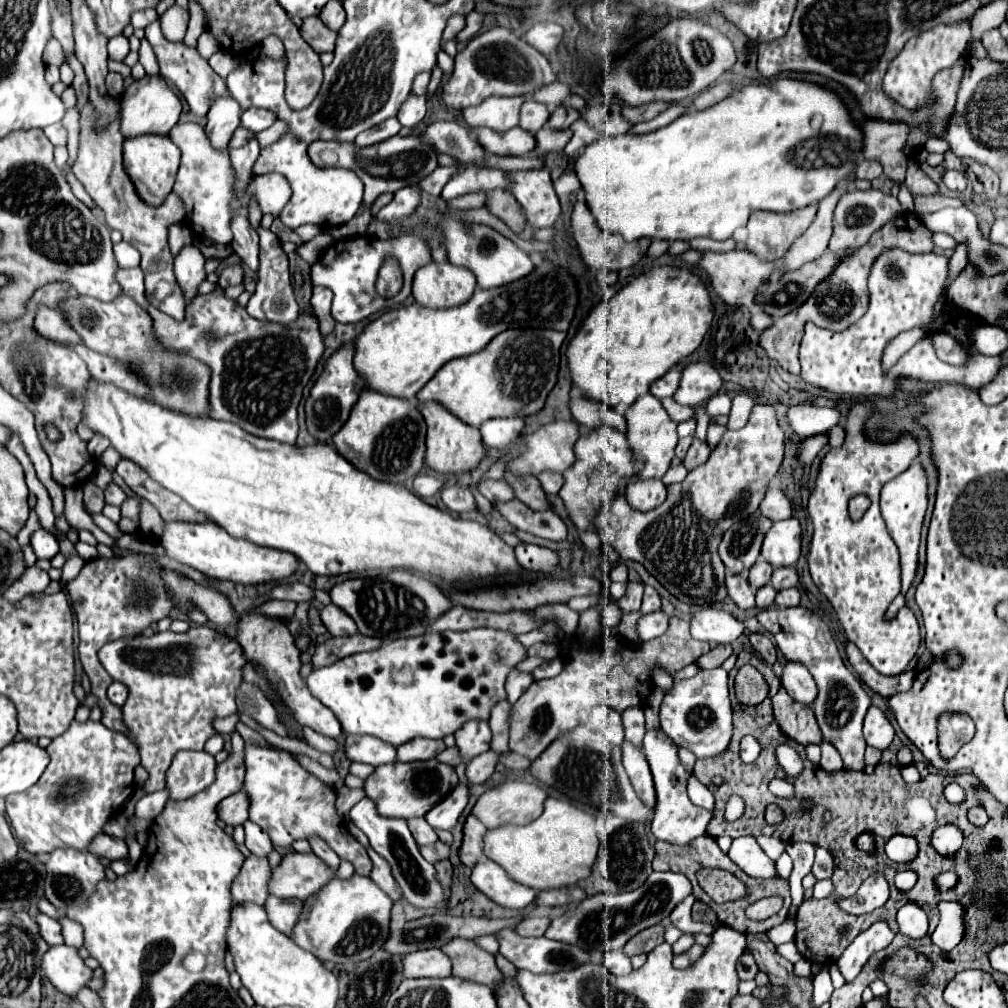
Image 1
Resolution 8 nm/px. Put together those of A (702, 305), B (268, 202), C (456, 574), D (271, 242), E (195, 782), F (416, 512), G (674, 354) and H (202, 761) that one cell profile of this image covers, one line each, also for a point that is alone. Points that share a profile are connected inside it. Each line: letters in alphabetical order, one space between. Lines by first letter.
A G
B
C F
D
E H

